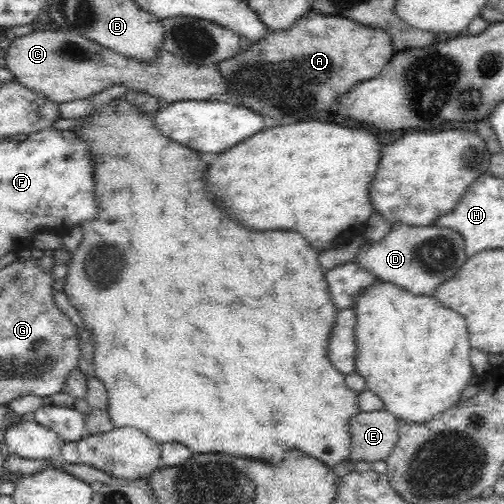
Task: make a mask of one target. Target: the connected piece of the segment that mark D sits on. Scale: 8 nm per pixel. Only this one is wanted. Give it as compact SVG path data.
M394 225L378 242L365 245L353 259L355 264L368 270L382 282L391 283L415 296L434 296L440 284L450 280L466 262L465 240L453 228L411 227Z

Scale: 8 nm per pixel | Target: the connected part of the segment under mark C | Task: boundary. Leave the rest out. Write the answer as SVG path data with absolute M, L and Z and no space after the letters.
M63 29L34 31L17 39L12 38L4 60L7 69L14 74L14 80L27 89L44 94L55 103L89 98L110 86L124 86L130 91L170 103L182 100L210 101L214 96L229 94L229 83L217 66L200 67L186 63L164 48L158 52L153 63L142 63Z

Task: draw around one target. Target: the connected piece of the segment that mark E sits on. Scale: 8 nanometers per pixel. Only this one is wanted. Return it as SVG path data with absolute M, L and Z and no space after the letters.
M387 411L360 412L350 420L350 437L352 437L349 460L354 463L378 462L386 460L391 452L397 447L398 436L398 418L396 415Z

